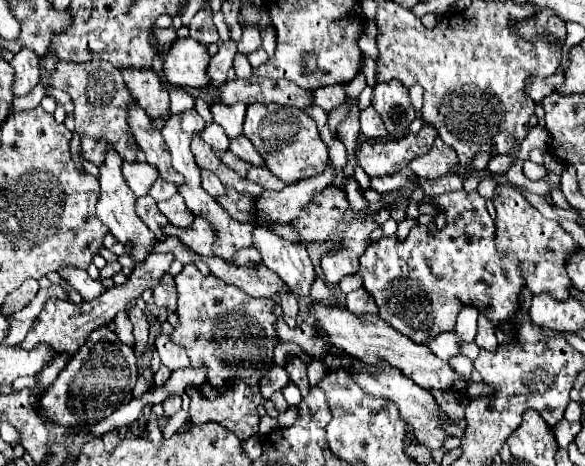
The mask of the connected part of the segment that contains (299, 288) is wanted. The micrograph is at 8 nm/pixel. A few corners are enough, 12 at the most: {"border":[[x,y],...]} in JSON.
{"border":[[255,228],[263,264],[293,296],[309,296],[315,270],[303,244]]}

